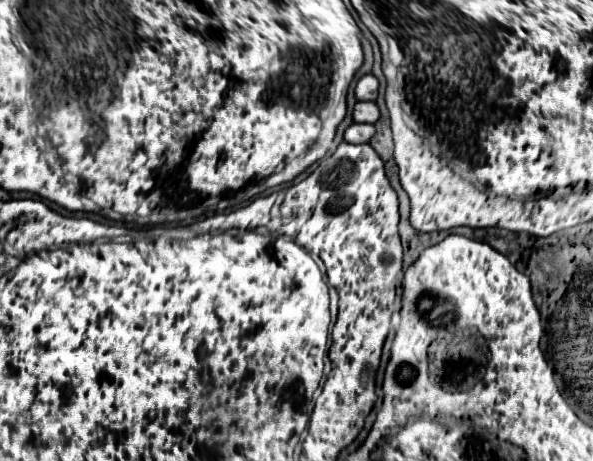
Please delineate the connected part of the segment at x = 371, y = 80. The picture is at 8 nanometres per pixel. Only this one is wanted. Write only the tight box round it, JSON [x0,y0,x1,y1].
[355,74,379,100]

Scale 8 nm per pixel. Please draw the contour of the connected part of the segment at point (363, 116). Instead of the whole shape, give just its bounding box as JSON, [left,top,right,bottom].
[353,102,379,124]

